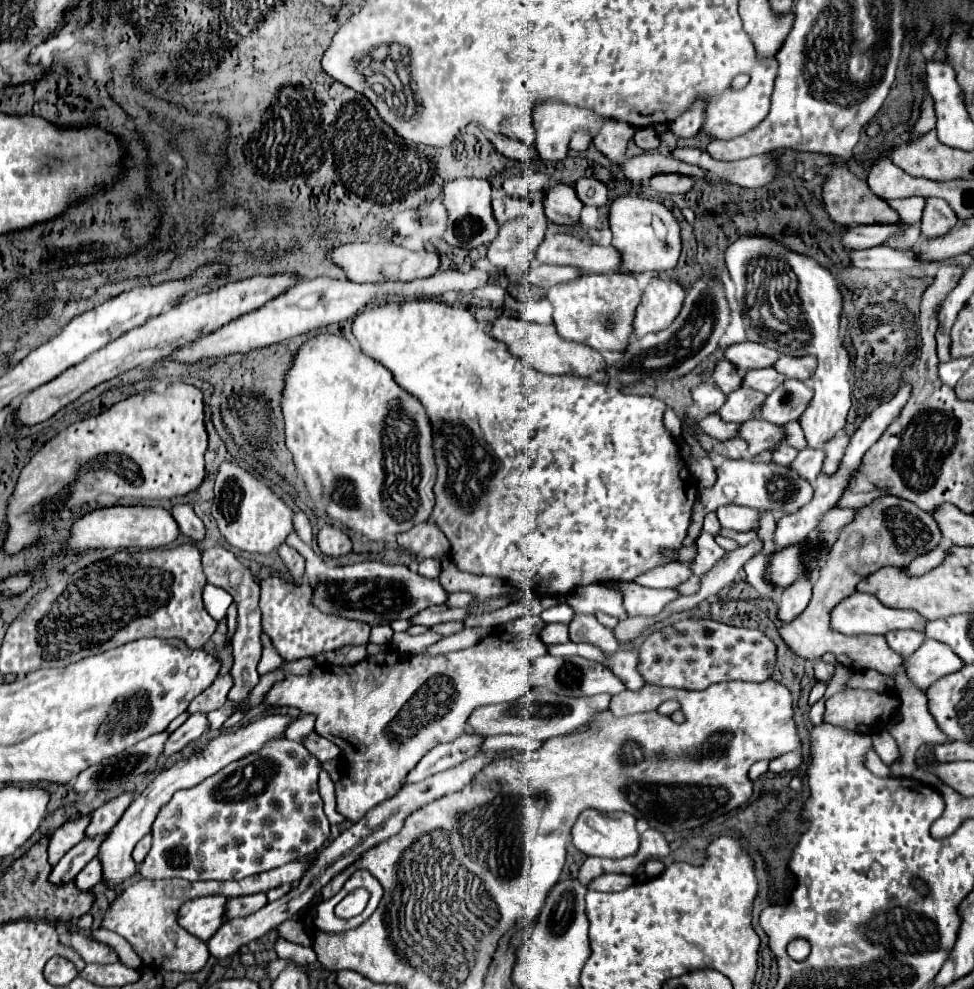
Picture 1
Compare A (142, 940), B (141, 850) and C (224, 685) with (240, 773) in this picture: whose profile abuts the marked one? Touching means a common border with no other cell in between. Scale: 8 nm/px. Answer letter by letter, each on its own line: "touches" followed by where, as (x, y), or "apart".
A: touches (215, 879)
B: touches (147, 851)
C: apart

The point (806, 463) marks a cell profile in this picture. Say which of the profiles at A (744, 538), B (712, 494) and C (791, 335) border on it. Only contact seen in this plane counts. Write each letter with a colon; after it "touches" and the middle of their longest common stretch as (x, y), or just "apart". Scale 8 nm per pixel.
A: apart
B: touches (799, 476)
C: touches (814, 447)

